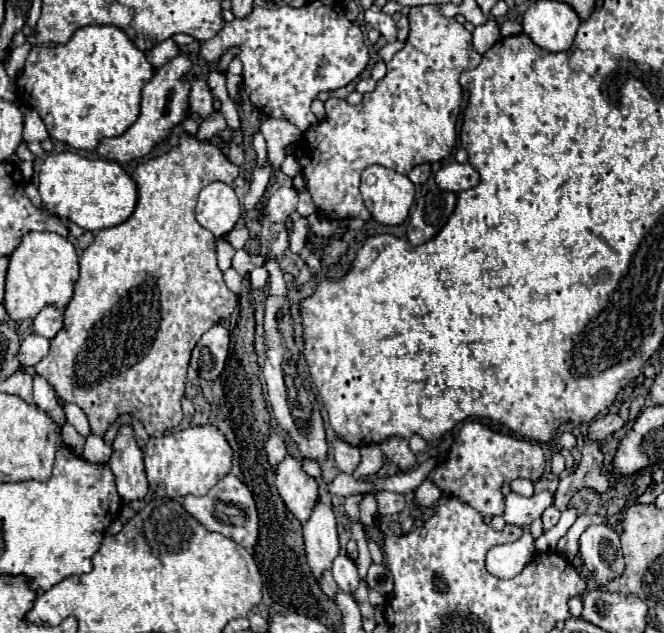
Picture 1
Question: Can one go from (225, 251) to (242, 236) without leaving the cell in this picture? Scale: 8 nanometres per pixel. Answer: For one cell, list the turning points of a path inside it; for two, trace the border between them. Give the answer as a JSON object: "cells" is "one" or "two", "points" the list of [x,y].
{"cells":"two","points":[[224,237],[233,245],[233,248],[235,248],[236,251]]}

